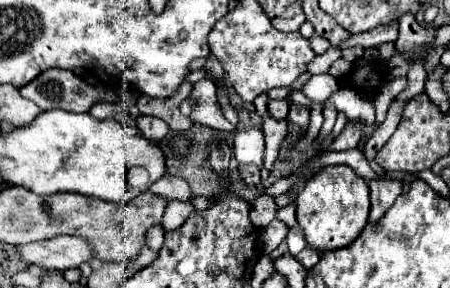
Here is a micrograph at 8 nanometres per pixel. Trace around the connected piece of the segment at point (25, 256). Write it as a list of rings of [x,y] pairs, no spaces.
[[[67,235],[21,245],[17,247],[17,253],[21,261],[27,265],[37,265],[43,271],[65,271],[93,259],[91,247],[85,239]]]

